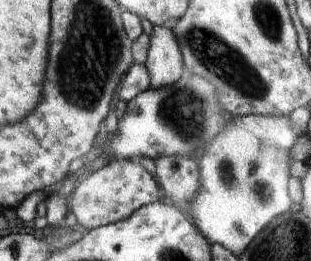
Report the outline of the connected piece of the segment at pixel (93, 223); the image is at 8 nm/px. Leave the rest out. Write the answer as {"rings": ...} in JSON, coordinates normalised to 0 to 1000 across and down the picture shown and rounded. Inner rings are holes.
{"rings":[[[437,605],[415,621],[360,621],[315,655],[280,659],[248,693],[222,755],[222,793],[244,824],[248,854],[289,881],[412,839],[412,828],[447,793],[524,766],[518,736],[502,678]]]}

